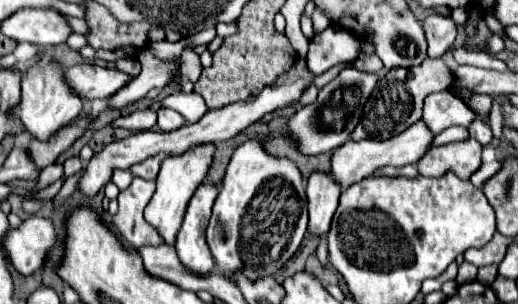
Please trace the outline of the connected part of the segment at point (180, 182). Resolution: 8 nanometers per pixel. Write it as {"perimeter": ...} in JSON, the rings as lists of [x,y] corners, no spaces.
{"perimeter":[[[208,144],[208,146],[196,146],[188,152],[184,152],[182,156],[168,156],[162,160],[162,168],[156,178],[156,192],[144,210],[144,220],[156,228],[156,232],[160,234],[160,238],[164,240],[166,246],[174,246],[176,234],[182,226],[186,206],[188,206],[192,194],[196,192],[196,188],[204,182],[204,176],[212,162],[212,154],[214,154],[214,146]]]}

